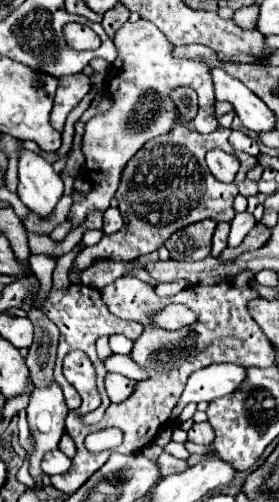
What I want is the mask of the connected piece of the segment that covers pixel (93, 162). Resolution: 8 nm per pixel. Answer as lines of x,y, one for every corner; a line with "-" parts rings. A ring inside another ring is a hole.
140,19
138,23
124,23
114,33
114,45
118,49
116,59
116,75
110,73
108,91
112,95
112,109
106,115
98,115
86,123
86,133
82,141
82,151
86,157
86,177
92,183
92,191
86,197
80,197
76,191
72,193
74,205
70,211
72,225
78,227
90,209
106,211
114,191
118,189
118,179
122,167
132,159
132,155
148,141
158,135
164,135
178,121
174,105
170,101
170,91
180,85
194,87
200,101
200,111
194,121
190,121
190,129
198,133
210,133
218,127
214,115
214,81
212,81
212,65
204,59
184,59
174,57
174,45
166,39
166,35
150,21

